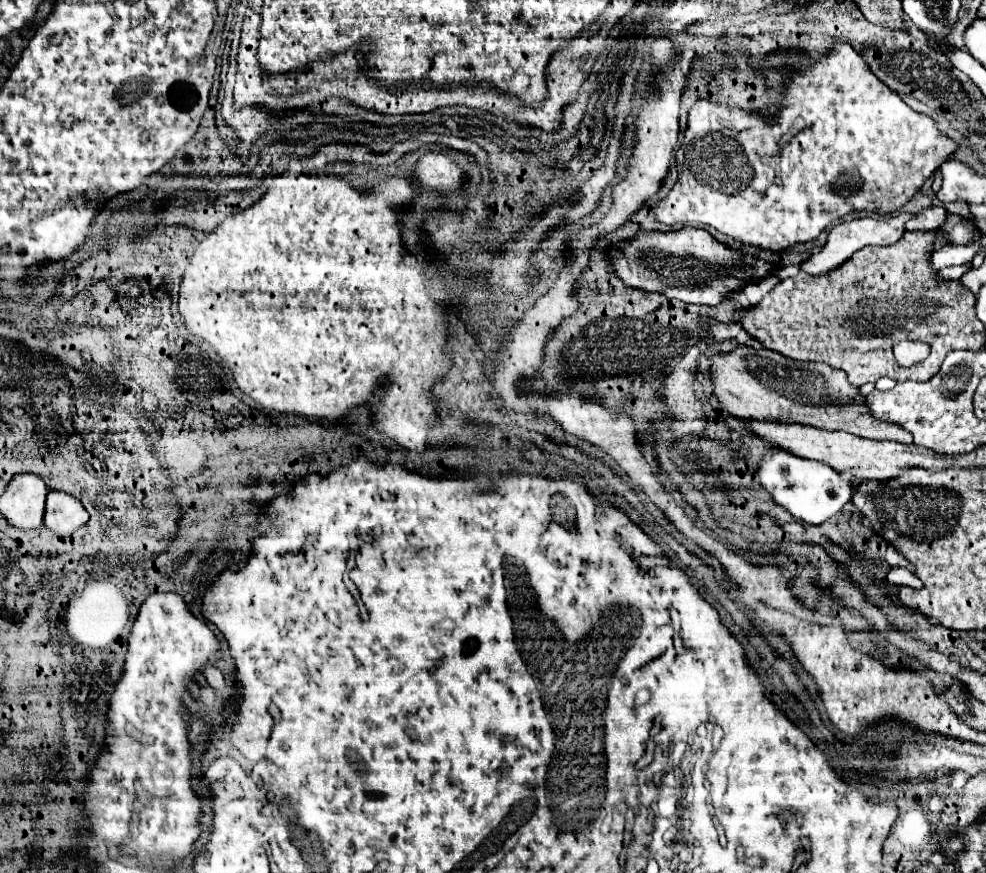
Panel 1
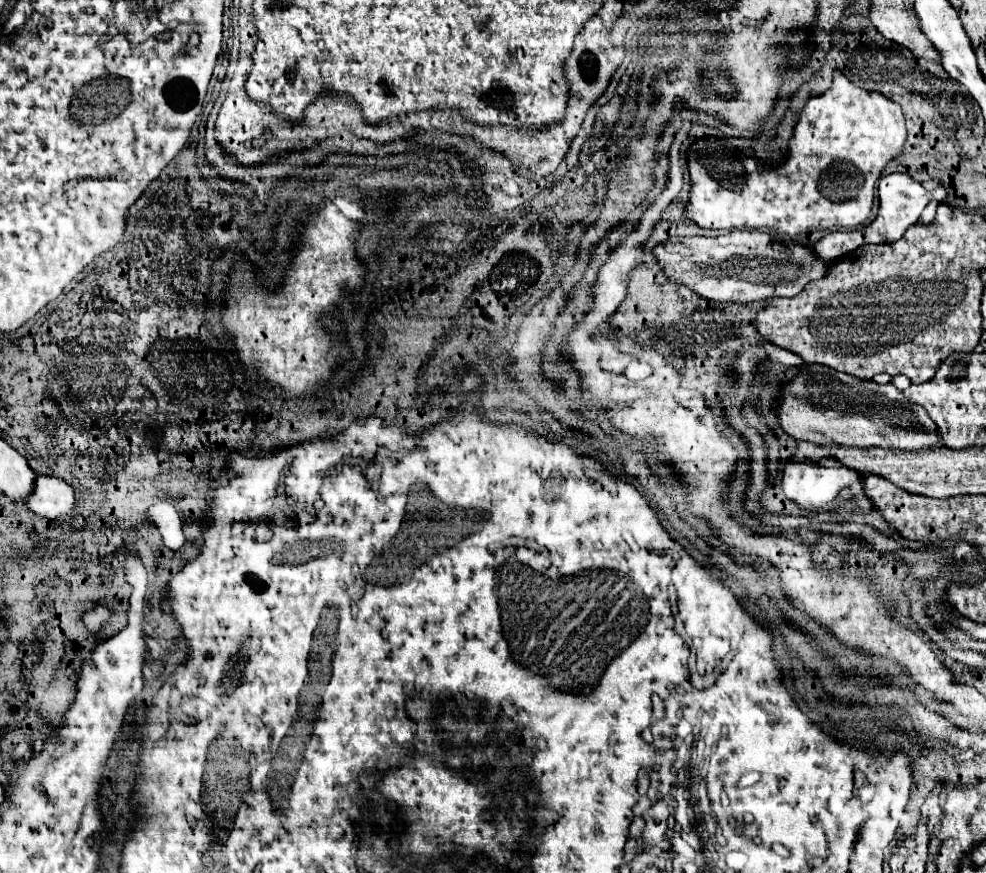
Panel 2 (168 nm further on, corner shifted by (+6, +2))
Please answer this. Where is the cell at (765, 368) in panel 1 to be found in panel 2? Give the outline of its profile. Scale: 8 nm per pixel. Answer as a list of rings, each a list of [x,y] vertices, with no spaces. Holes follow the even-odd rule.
[[[810,365],[802,371],[802,379],[786,383],[782,391],[790,391],[794,399],[780,405],[778,419],[782,429],[794,437],[818,447],[844,445],[844,447],[882,447],[896,451],[924,451],[944,447],[938,437],[936,423],[928,417],[926,409],[908,399],[894,385],[878,385],[874,381],[856,379],[846,373],[822,365]]]

